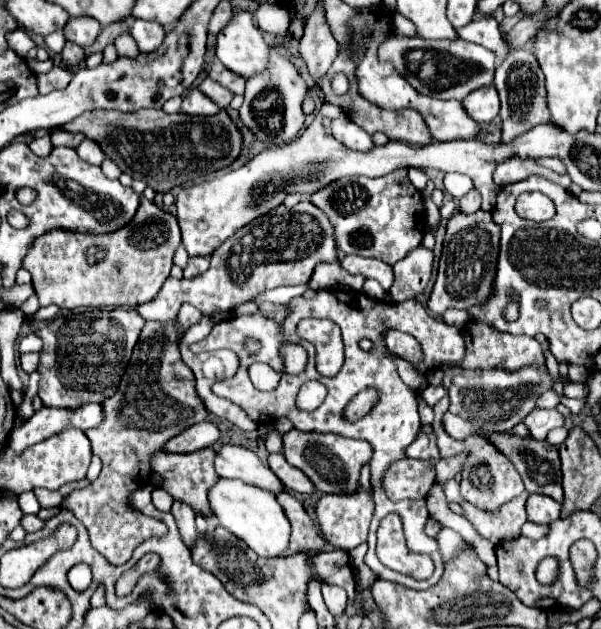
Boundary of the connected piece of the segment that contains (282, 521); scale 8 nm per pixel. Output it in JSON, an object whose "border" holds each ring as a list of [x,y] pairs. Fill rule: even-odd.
{"border":[[[220,479],[208,493],[212,513],[218,517],[218,523],[228,529],[232,535],[242,539],[254,553],[260,557],[276,557],[288,547],[290,523],[284,515],[284,509],[276,501],[276,495],[252,485],[242,483],[240,479]]]}

